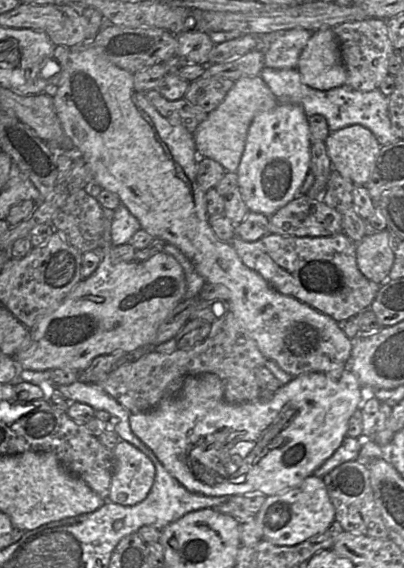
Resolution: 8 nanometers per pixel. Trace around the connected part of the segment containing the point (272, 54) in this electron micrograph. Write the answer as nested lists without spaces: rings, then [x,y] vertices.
[[[296,28],[277,33],[279,36],[264,50],[264,65],[273,69],[296,69],[299,56],[313,32]]]

